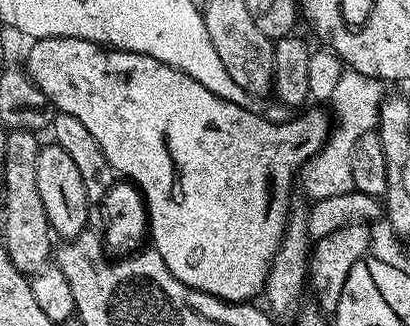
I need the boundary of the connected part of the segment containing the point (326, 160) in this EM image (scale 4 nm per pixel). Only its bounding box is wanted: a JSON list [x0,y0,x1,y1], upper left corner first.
[301,68,386,201]

